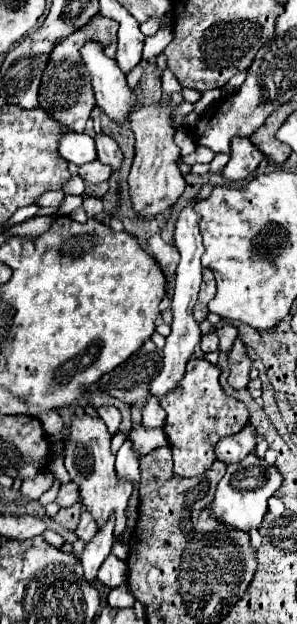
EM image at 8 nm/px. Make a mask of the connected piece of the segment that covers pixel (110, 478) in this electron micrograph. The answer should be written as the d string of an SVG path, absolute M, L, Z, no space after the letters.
M73 418L71 432L65 440L65 468L71 476L71 480L79 486L79 498L85 510L95 518L97 528L103 528L111 514L117 518L115 526L115 538L121 538L125 530L125 508L131 496L133 486L129 482L121 482L115 472L115 454L109 450L111 436L107 432L107 426L99 418Z

